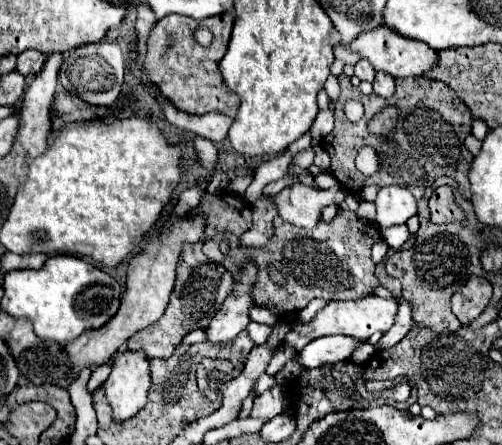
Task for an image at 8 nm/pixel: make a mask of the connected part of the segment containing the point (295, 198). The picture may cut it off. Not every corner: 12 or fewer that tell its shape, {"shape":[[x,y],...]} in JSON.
{"shape":[[302,184],[274,196],[282,220],[314,228],[322,208],[340,204],[347,190]]}

